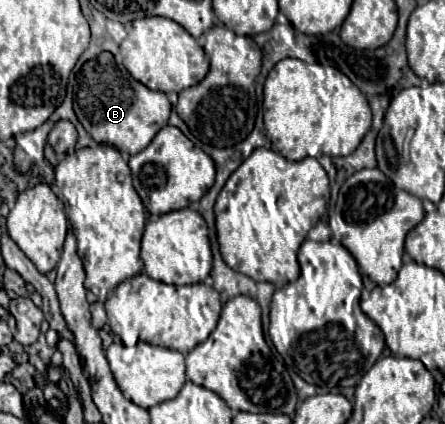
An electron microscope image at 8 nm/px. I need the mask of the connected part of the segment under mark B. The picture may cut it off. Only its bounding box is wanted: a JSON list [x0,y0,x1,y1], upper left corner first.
[74,51,170,153]

